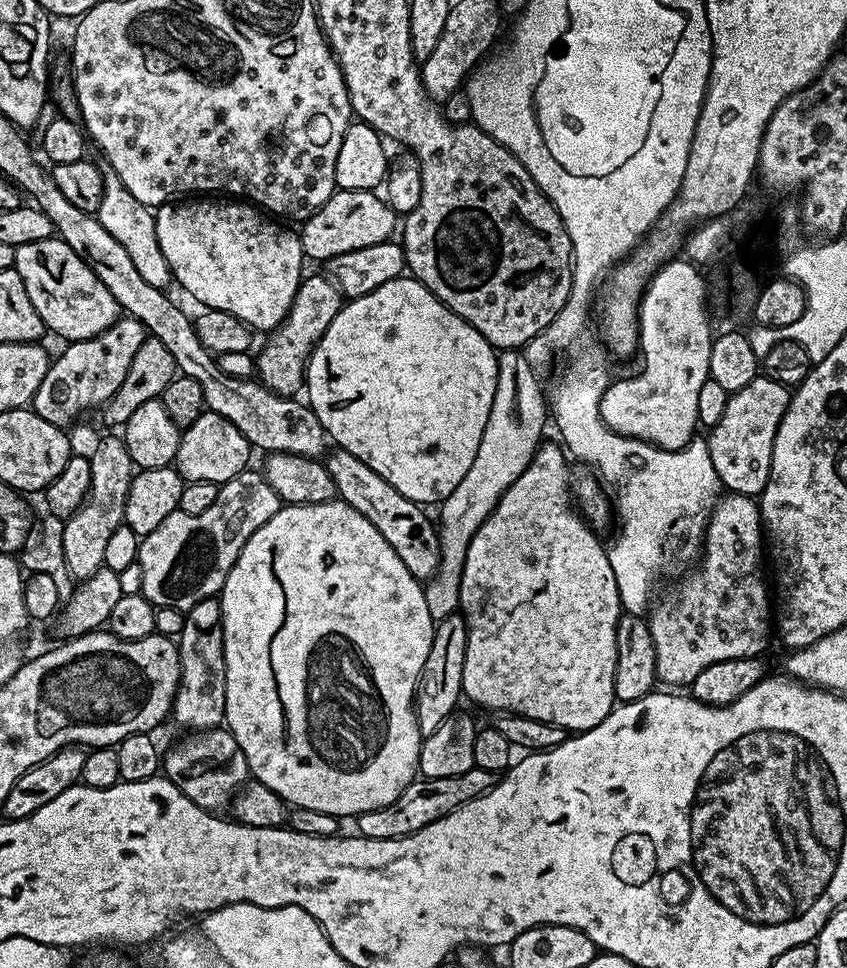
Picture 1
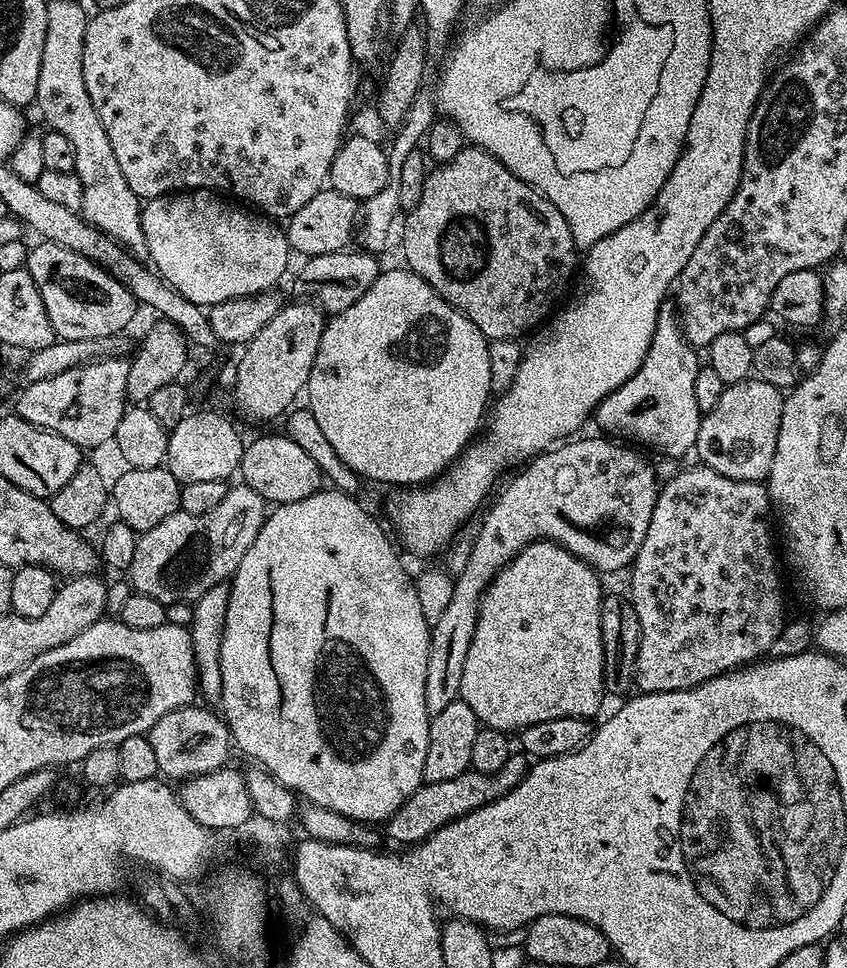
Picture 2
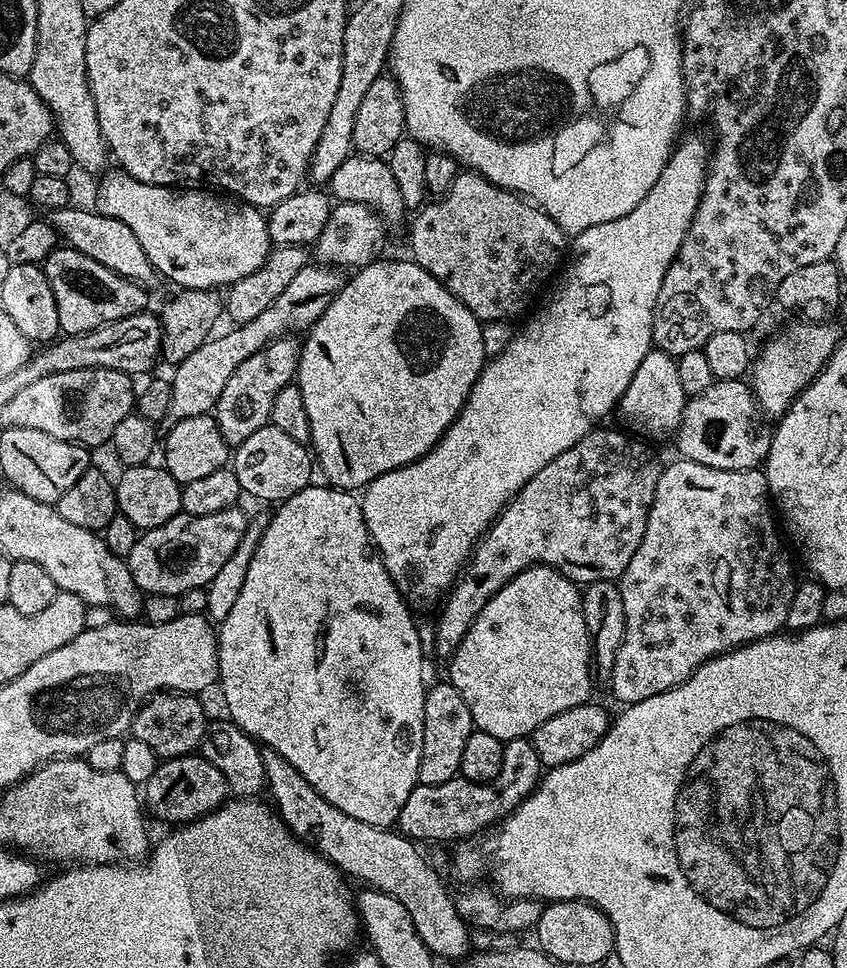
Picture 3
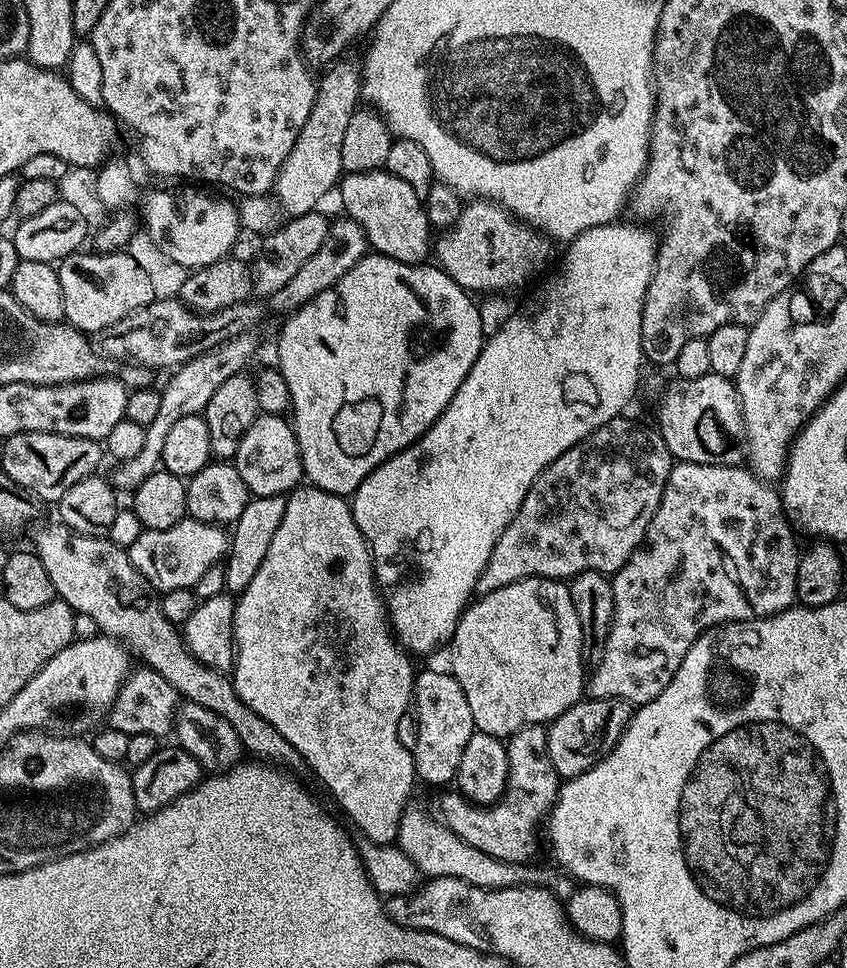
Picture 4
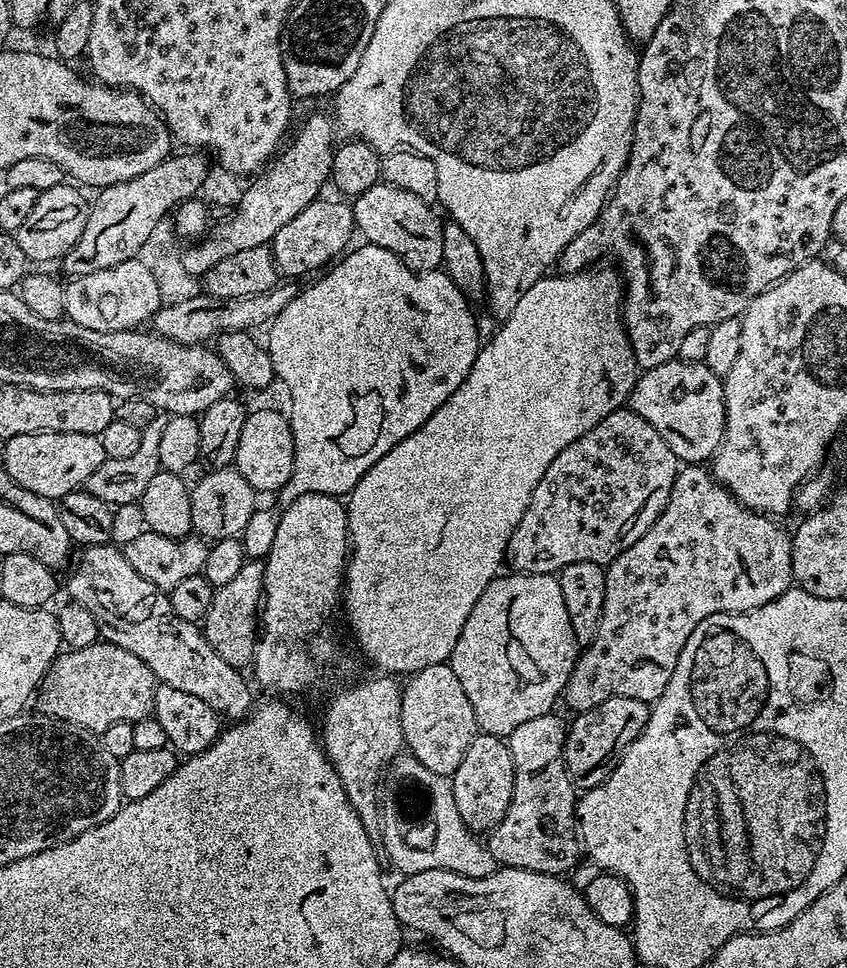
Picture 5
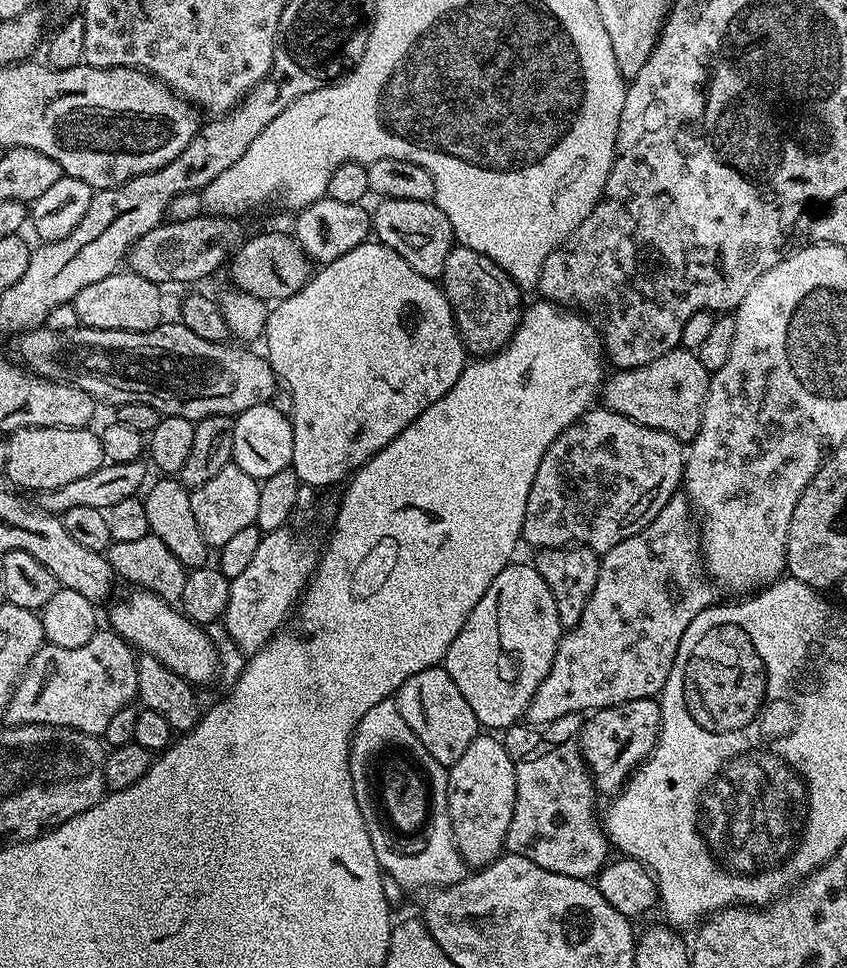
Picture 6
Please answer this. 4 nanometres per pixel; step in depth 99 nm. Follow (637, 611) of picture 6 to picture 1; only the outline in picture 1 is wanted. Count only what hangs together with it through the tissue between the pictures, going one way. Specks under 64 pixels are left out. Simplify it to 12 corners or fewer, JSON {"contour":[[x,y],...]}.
{"contour":[[721,495],[704,565],[646,613],[656,679],[759,657],[774,632],[759,503]]}

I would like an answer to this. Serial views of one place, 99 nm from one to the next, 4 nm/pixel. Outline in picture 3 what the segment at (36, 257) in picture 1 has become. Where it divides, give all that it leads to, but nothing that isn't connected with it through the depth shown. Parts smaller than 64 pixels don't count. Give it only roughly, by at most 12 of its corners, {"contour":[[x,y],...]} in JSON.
{"contour":[[73,248],[42,261],[61,333],[149,307],[141,285]]}

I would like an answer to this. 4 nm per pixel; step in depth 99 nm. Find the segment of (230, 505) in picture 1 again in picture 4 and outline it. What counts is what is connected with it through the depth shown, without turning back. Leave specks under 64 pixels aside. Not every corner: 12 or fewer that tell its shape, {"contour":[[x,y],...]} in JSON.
{"contour":[[185,518],[126,551],[157,593],[193,589],[229,533]]}

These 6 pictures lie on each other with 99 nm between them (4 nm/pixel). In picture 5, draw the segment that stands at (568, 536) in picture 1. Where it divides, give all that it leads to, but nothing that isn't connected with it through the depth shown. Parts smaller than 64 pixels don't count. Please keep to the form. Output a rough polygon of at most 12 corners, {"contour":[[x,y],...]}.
{"contour":[[497,575],[450,657],[483,735],[553,711],[578,655],[559,579]]}

